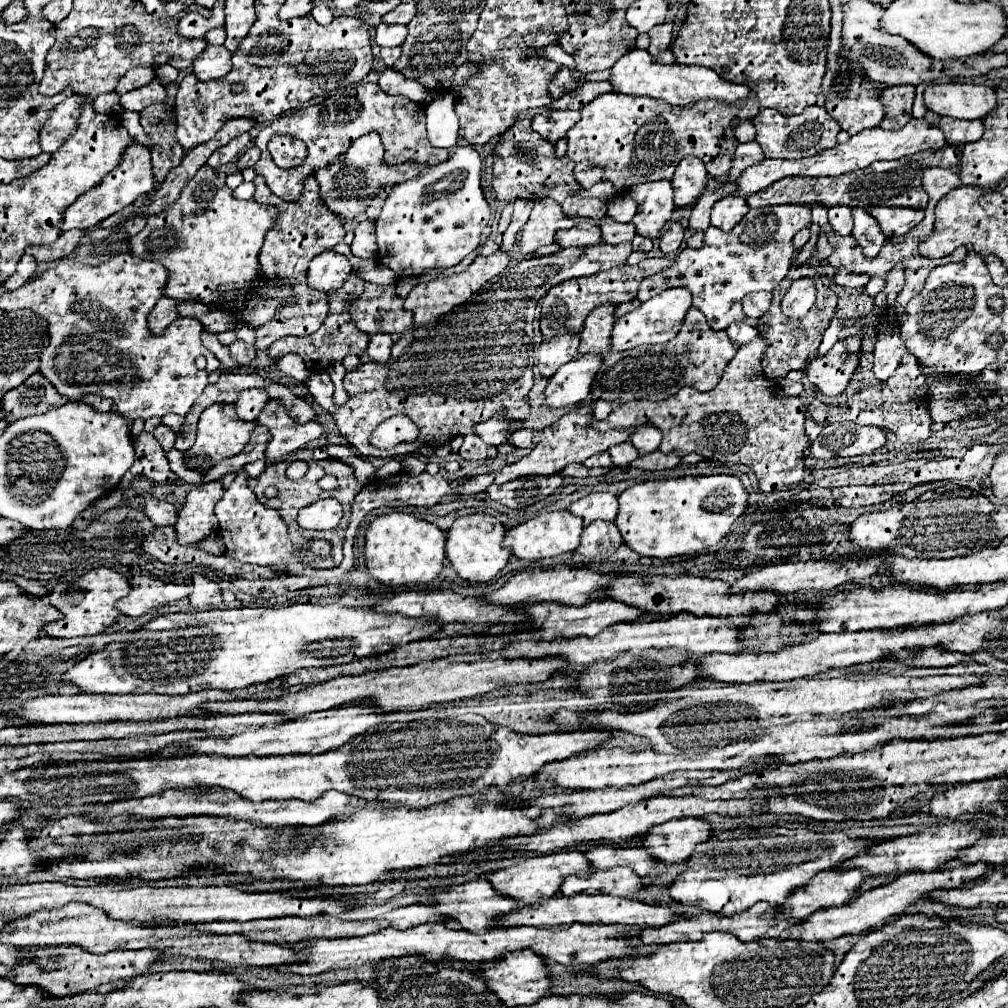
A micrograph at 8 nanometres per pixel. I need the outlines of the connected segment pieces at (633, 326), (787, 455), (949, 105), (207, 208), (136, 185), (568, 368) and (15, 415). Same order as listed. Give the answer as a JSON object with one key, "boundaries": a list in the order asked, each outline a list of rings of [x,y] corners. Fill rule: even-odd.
{"boundaries":[[[[668,289],[660,295],[648,299],[646,303],[640,303],[632,313],[616,319],[612,329],[612,349],[616,351],[628,351],[638,345],[656,345],[656,343],[668,343],[674,339],[682,327],[686,311],[692,307],[690,291],[688,289]]],[[[758,335],[738,349],[714,391],[700,393],[692,387],[682,387],[678,395],[664,401],[624,403],[604,421],[592,421],[592,427],[608,431],[650,423],[664,433],[664,453],[698,453],[708,461],[744,463],[758,477],[758,489],[762,493],[778,493],[802,481],[804,451],[810,447],[810,439],[804,433],[804,401],[786,395],[780,383],[766,379],[760,365],[764,351],[766,343]]],[[[928,85],[928,89],[924,89],[924,105],[938,115],[956,119],[982,119],[996,107],[996,95],[988,85]]],[[[204,165],[184,187],[180,199],[172,207],[148,217],[146,227],[132,237],[132,255],[140,259],[160,261],[168,269],[168,283],[164,295],[184,301],[196,299],[208,305],[218,305],[236,313],[236,317],[252,327],[264,325],[274,317],[278,303],[290,297],[288,287],[272,287],[264,277],[258,277],[258,253],[266,231],[276,223],[276,207],[256,201],[238,201],[232,197],[222,171]]],[[[132,141],[132,147],[128,147],[128,151],[124,151],[124,159],[118,163],[118,167],[114,167],[114,171],[108,173],[98,183],[98,187],[94,187],[92,191],[86,191],[84,195],[80,195],[80,199],[76,199],[76,203],[72,203],[66,209],[62,231],[68,231],[68,229],[84,231],[84,229],[96,227],[106,217],[110,217],[110,215],[122,211],[124,207],[132,205],[140,195],[146,195],[152,187],[154,187],[154,177],[152,177],[150,151],[142,143]],[[112,175],[116,175],[116,177],[112,177]]],[[[588,353],[578,355],[576,359],[568,361],[560,371],[550,379],[546,389],[546,401],[550,409],[572,409],[582,399],[590,395],[592,381],[600,371],[604,355]]],[[[34,373],[20,387],[16,387],[4,395],[4,399],[2,399],[4,419],[10,423],[10,421],[16,421],[16,419],[22,419],[28,415],[46,413],[50,409],[64,405],[66,401],[68,399],[64,399],[52,387],[52,383],[48,383],[48,379],[44,379],[44,375]]]]}

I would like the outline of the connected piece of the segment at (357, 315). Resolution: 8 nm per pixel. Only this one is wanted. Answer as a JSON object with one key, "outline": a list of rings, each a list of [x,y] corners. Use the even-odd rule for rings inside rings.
{"outline":[[[364,283],[364,293],[352,301],[350,315],[354,325],[364,333],[402,335],[412,325],[412,313],[402,303],[394,285]]]}

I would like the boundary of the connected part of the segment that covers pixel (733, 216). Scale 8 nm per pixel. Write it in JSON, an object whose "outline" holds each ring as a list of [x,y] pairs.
{"outline":[[[738,195],[724,197],[712,209],[712,225],[722,231],[732,231],[734,225],[738,225],[748,211],[750,207],[744,197],[738,197]]]}

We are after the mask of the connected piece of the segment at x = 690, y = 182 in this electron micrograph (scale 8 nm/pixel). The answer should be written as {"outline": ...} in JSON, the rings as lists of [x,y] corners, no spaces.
{"outline":[[[698,157],[682,159],[672,179],[676,207],[692,207],[704,191],[706,179],[708,179],[708,171]]]}

